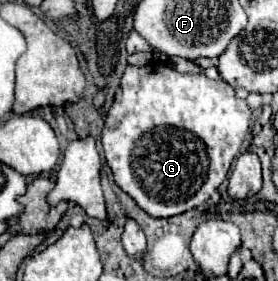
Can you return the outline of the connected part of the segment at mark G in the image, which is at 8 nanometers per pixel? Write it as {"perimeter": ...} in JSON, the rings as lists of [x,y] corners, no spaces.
{"perimeter":[[[153,62],[153,64],[143,66],[143,68],[127,66],[127,70],[125,70],[125,74],[121,78],[119,90],[115,92],[115,102],[111,104],[111,108],[107,112],[107,118],[105,118],[105,128],[103,128],[103,136],[101,136],[105,162],[111,168],[117,186],[121,190],[125,190],[149,216],[153,216],[153,218],[171,218],[171,216],[183,214],[183,212],[187,212],[187,210],[191,210],[195,206],[201,206],[227,180],[229,166],[231,166],[233,158],[239,154],[243,138],[249,132],[249,118],[251,118],[251,108],[247,106],[245,100],[239,100],[235,96],[235,88],[231,88],[225,80],[209,80],[203,74],[179,74],[177,70],[173,70],[165,62]]]}

